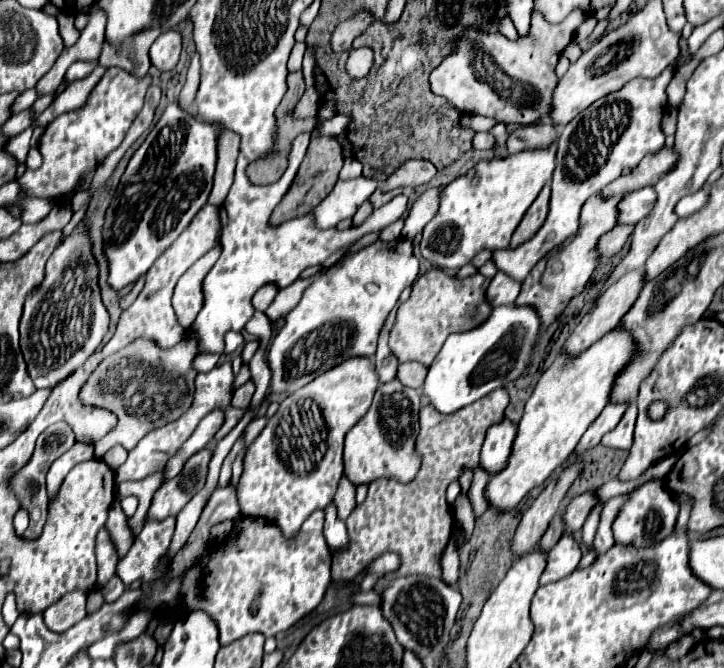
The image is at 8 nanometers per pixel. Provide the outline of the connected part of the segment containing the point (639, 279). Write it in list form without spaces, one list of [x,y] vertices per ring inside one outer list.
[[[631,270],[631,272],[627,272],[625,276],[621,276],[615,284],[611,284],[611,286],[599,296],[599,300],[595,302],[593,310],[579,322],[579,326],[575,328],[575,332],[573,332],[573,334],[569,336],[569,340],[565,342],[567,352],[569,352],[571,356],[579,354],[579,352],[583,352],[583,348],[589,348],[593,342],[597,342],[601,336],[605,336],[611,328],[615,328],[615,326],[621,322],[621,318],[629,312],[629,308],[633,306],[635,298],[639,296],[639,292],[641,292],[641,288],[643,288],[643,284],[645,284],[643,280],[645,280],[645,272],[643,272],[643,270]]]

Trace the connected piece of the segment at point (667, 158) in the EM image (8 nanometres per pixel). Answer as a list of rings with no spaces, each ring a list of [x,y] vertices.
[[[663,146],[659,152],[645,156],[637,164],[637,168],[633,168],[627,176],[619,176],[617,180],[613,180],[613,184],[603,188],[601,194],[615,196],[615,194],[627,194],[639,190],[643,186],[653,186],[661,176],[665,176],[667,172],[671,172],[671,168],[675,168],[677,160],[679,160],[677,150]]]

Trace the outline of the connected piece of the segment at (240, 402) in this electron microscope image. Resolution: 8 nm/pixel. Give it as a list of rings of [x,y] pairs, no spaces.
[[[249,382],[247,386],[235,390],[235,394],[233,394],[233,398],[231,398],[231,404],[233,404],[235,408],[247,408],[249,402],[251,402],[251,398],[253,398],[253,392],[255,392],[255,384]]]

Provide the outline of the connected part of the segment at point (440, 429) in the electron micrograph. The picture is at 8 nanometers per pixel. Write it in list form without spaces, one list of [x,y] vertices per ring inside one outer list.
[[[497,388],[451,416],[439,416],[429,404],[423,406],[419,416],[421,432],[417,440],[417,452],[423,456],[421,470],[411,484],[395,484],[395,480],[375,480],[375,484],[369,484],[367,500],[347,518],[351,548],[333,560],[335,582],[351,582],[373,558],[383,552],[399,552],[401,568],[393,574],[385,574],[375,590],[383,588],[387,580],[393,580],[393,576],[439,576],[439,560],[451,536],[453,524],[451,508],[445,500],[445,490],[453,480],[459,480],[465,470],[477,468],[487,428],[503,420],[507,404],[509,396],[505,388]]]

